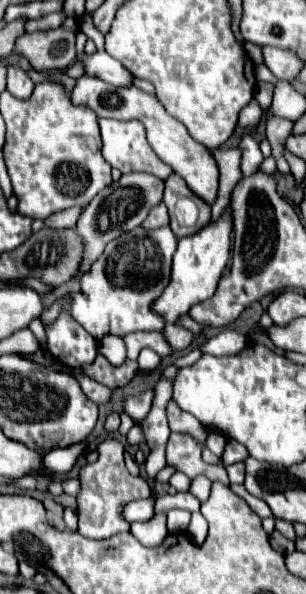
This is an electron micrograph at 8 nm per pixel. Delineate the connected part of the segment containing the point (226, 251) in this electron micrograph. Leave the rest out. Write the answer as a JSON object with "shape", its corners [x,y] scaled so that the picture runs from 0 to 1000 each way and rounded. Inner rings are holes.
{"shape":[[[739,352],[719,372],[686,375],[680,382],[621,399],[582,402],[582,419],[562,439],[556,476],[542,480],[529,497],[497,510],[497,524],[516,527],[542,544],[582,544],[595,530],[614,530],[614,524],[634,513],[673,507],[699,493],[752,436],[752,392],[758,392],[758,362],[752,352]]]}

